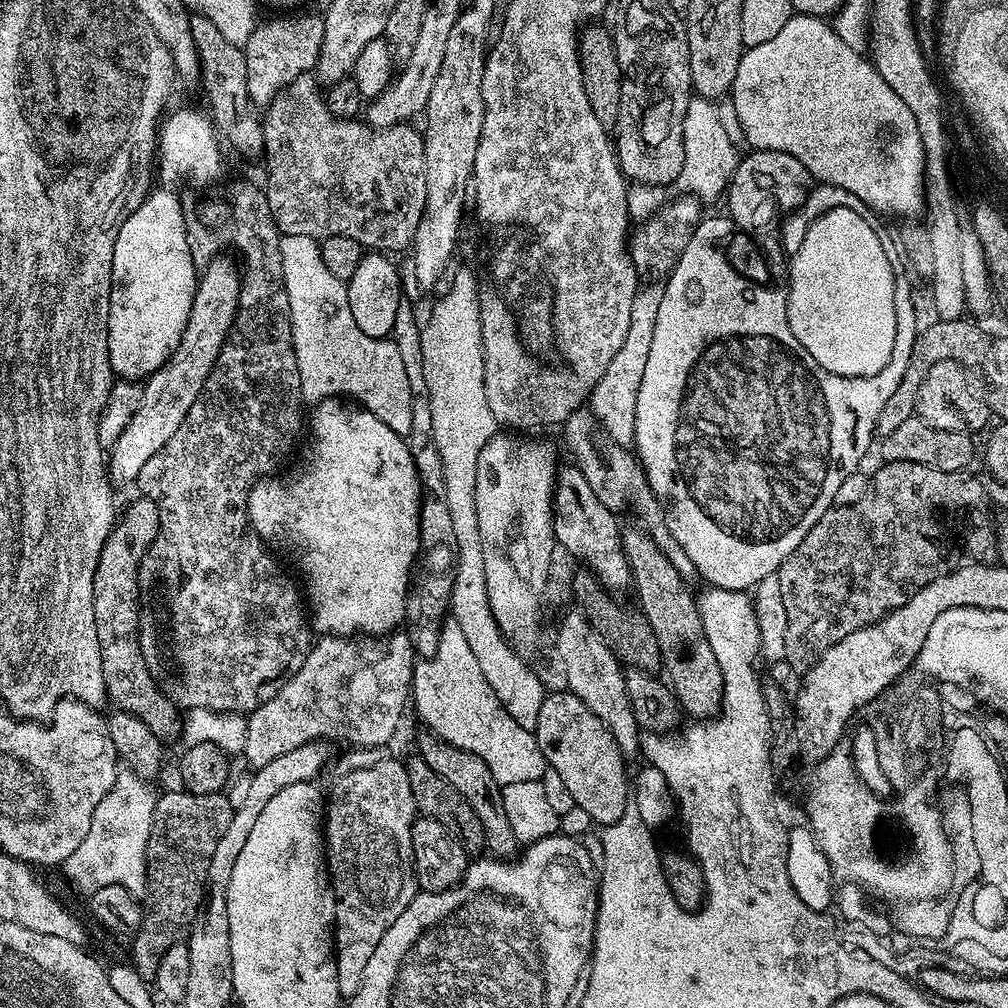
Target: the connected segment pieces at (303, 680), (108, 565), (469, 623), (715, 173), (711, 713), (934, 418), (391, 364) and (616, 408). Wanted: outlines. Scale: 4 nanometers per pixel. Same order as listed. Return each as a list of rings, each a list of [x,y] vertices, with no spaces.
[[[407,631],[364,634],[359,638],[324,634],[319,638],[321,640],[309,647],[295,671],[279,685],[278,691],[247,717],[243,753],[245,758],[256,760],[258,766],[314,740],[349,740],[360,748],[372,748],[375,744],[386,743],[400,724],[404,704],[406,708],[410,700],[414,667],[414,649]]]
[[[139,498],[128,509],[123,509],[122,515],[117,519],[108,541],[102,546],[98,566],[94,574],[94,626],[98,630],[98,646],[102,654],[102,678],[104,679],[104,691],[107,699],[116,703],[117,709],[134,714],[150,726],[157,736],[167,738],[176,728],[177,705],[173,704],[160,687],[156,685],[156,679],[148,673],[146,662],[142,658],[140,649],[140,623],[142,607],[140,598],[142,589],[140,586],[140,559],[151,547],[156,536],[160,534],[160,508],[154,501],[147,498]]]
[[[438,446],[438,454],[442,454],[446,506],[450,510],[450,522],[454,522],[456,539],[456,577],[452,587],[451,619],[456,620],[458,626],[462,626],[462,635],[470,645],[486,682],[490,682],[490,690],[494,690],[498,702],[502,702],[506,714],[510,714],[510,718],[518,722],[520,729],[535,729],[546,687],[532,673],[531,666],[524,662],[525,657],[504,639],[495,618],[492,617],[492,607],[488,601],[488,565],[482,550],[482,534],[478,530],[478,506],[474,506],[474,477],[478,475],[476,467],[478,454],[482,454],[482,446]]]
[[[693,98],[688,101],[686,118],[682,126],[684,139],[684,161],[682,174],[678,174],[675,187],[681,193],[691,194],[701,202],[716,200],[728,191],[728,183],[738,163],[738,145],[730,142],[730,134],[722,127],[722,118],[718,118],[718,110],[713,101]]]
[[[632,526],[623,531],[623,552],[630,562],[632,588],[638,596],[637,605],[650,622],[658,641],[663,671],[681,709],[693,719],[711,719],[719,713],[723,700],[723,674],[716,654],[705,634],[700,608],[689,585],[678,576],[672,563],[655,540],[644,530]]]
[[[951,361],[936,362],[927,368],[921,377],[918,394],[914,396],[914,410],[918,417],[927,425],[940,430],[954,430],[955,432],[976,432],[989,427],[992,413],[986,408],[984,394],[982,394],[982,378],[974,372],[968,372]]]
[[[281,235],[281,250],[301,397],[312,402],[339,396],[351,398],[382,418],[390,430],[407,437],[412,395],[398,346],[394,346],[391,338],[370,338],[370,334],[358,330],[354,314],[350,314],[347,283],[326,270],[318,241],[310,237]]]
[[[648,282],[641,287],[634,298],[634,306],[630,306],[630,330],[626,330],[626,338],[614,354],[614,362],[606,366],[606,374],[594,386],[590,397],[590,412],[597,421],[613,436],[613,441],[628,442],[634,434],[634,410],[638,402],[638,386],[642,386],[642,373],[646,371],[646,361],[650,358],[650,344],[654,342],[654,322],[658,322],[658,306],[662,306],[664,284]]]

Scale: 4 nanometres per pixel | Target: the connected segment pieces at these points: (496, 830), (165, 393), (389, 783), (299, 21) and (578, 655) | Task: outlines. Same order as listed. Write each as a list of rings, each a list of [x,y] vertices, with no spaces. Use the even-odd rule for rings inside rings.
[[[422,732],[422,735],[419,736],[416,750],[428,766],[433,767],[446,782],[454,786],[466,798],[470,806],[474,807],[474,812],[478,814],[478,820],[484,830],[485,847],[489,853],[498,858],[511,857],[517,851],[518,841],[510,828],[509,819],[506,818],[505,807],[502,806],[501,787],[493,778],[486,762],[483,762],[482,758],[478,758],[477,755],[439,741],[429,732]]]
[[[213,255],[203,265],[198,276],[194,302],[190,310],[188,324],[184,327],[184,336],[167,364],[152,373],[143,381],[144,393],[140,396],[140,405],[136,413],[128,420],[128,425],[120,432],[116,445],[110,448],[110,476],[113,481],[126,479],[135,481],[142,466],[152,459],[164,443],[171,438],[174,430],[182,426],[190,406],[200,399],[204,384],[213,375],[216,359],[220,356],[224,344],[229,343],[232,323],[239,310],[241,269],[236,268],[223,255]]]
[[[376,760],[365,768],[356,768],[348,772],[332,788],[332,793],[326,796],[326,811],[322,817],[322,835],[326,845],[326,863],[328,874],[332,882],[332,893],[336,896],[336,923],[334,925],[334,943],[336,945],[336,969],[338,970],[338,990],[341,997],[351,998],[358,994],[358,986],[362,986],[362,974],[366,974],[366,962],[370,962],[370,954],[374,954],[374,946],[382,942],[382,934],[410,906],[412,899],[416,897],[418,885],[416,882],[416,860],[412,857],[412,821],[417,819],[416,799],[414,790],[410,790],[410,778],[406,778],[406,770],[401,761]]]
[[[284,14],[282,18],[259,21],[246,45],[243,46],[246,58],[247,90],[253,105],[264,108],[275,95],[289,85],[296,76],[313,71],[321,50],[325,24],[321,15]]]
[[[573,610],[561,618],[560,625],[556,628],[556,652],[564,667],[567,691],[582,698],[582,702],[586,702],[586,706],[590,706],[590,710],[602,718],[610,734],[614,734],[614,742],[618,742],[621,752],[631,754],[635,748],[637,751],[642,744],[642,729],[634,718],[634,710],[630,710],[630,698],[626,694],[624,682],[625,669],[606,646],[598,630],[590,626],[583,612]]]

